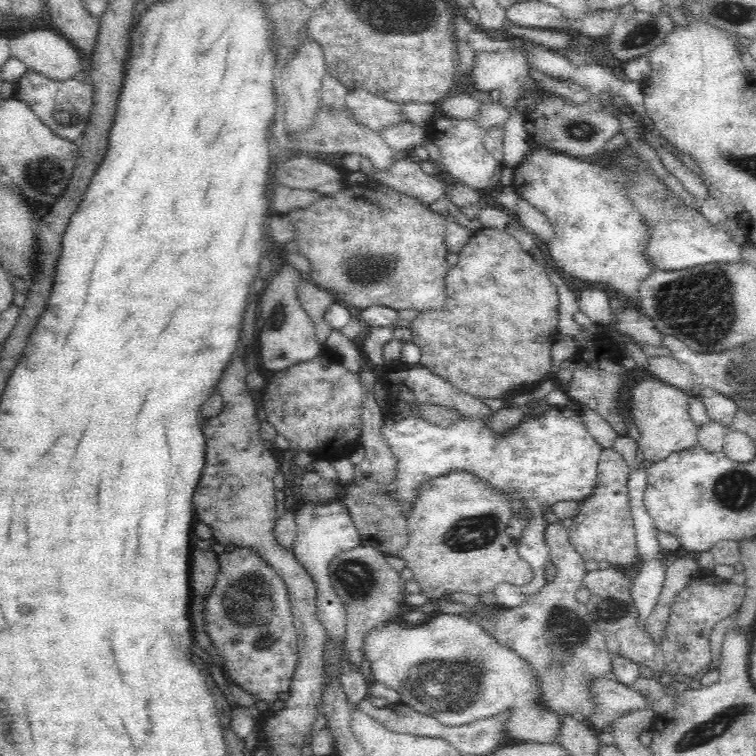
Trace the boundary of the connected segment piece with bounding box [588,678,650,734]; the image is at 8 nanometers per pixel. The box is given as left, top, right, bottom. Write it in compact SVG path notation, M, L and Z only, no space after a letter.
M594 678L592 682L592 698L596 700L596 710L588 718L588 724L600 734L604 726L610 726L616 722L616 718L622 718L624 712L630 710L648 710L650 700L642 696L640 692L624 686L622 682L616 682L614 678Z

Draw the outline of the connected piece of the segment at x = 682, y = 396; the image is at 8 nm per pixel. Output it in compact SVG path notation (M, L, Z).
M644 378L644 380L634 380L628 386L628 412L630 412L630 420L636 424L640 436L638 448L644 452L646 460L652 462L662 462L666 458L670 458L670 454L674 452L682 452L682 450L690 450L692 446L698 444L698 430L696 424L690 420L688 416L688 402L692 398L692 394L674 388L662 380L656 378Z

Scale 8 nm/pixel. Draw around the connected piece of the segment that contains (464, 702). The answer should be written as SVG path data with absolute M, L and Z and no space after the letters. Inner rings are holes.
M432 614L428 622L408 626L402 622L386 622L378 628L372 628L364 638L364 658L372 668L372 682L380 682L396 690L402 698L402 704L416 708L418 712L436 718L446 726L466 726L470 722L480 722L494 718L504 710L510 710L508 716L508 736L524 742L556 742L560 730L560 714L548 710L542 704L542 694L538 690L536 672L530 664L518 658L508 646L500 646L490 638L478 622L470 622L458 614Z

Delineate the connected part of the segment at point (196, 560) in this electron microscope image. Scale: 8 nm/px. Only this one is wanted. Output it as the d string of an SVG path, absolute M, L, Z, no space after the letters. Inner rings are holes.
M192 548L190 554L190 582L192 592L200 596L208 596L216 586L216 574L220 572L218 554L214 550L198 550Z

